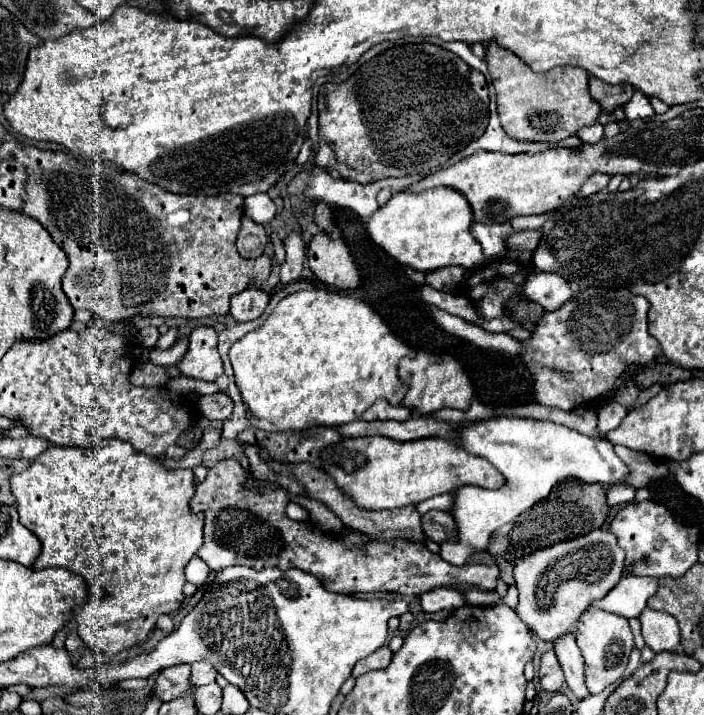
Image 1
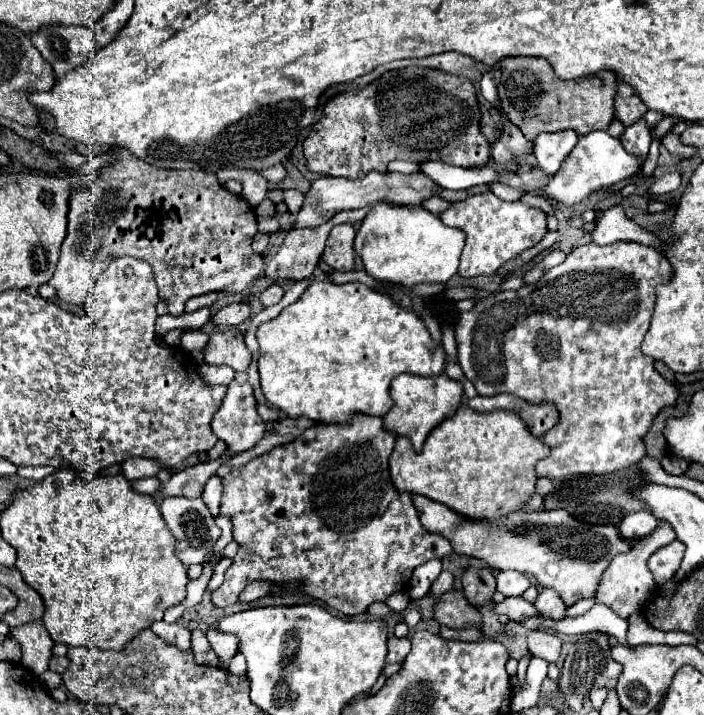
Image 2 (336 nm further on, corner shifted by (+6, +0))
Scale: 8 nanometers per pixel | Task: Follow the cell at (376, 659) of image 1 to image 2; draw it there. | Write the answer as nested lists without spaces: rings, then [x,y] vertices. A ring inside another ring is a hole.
[[[389,637],[387,647],[389,647],[387,663],[403,663],[403,661],[405,661],[405,657],[409,655],[409,651],[411,651],[411,641],[409,641],[407,637],[405,637],[405,639]]]

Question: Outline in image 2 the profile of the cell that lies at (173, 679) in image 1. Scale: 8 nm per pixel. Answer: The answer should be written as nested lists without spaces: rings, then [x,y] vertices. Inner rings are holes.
[[[157,621],[151,625],[151,631],[155,635],[159,635],[161,639],[165,639],[167,643],[179,647],[179,649],[189,649],[191,647],[191,631],[177,625],[177,623],[165,623],[165,621]]]

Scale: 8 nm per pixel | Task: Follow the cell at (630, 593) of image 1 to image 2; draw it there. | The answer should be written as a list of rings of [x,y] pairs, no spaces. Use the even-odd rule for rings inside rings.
[[[675,539],[673,543],[663,545],[661,549],[657,549],[649,557],[649,569],[651,569],[657,585],[663,585],[663,583],[667,583],[667,581],[673,579],[679,563],[683,561],[683,553],[685,553],[683,543]]]

